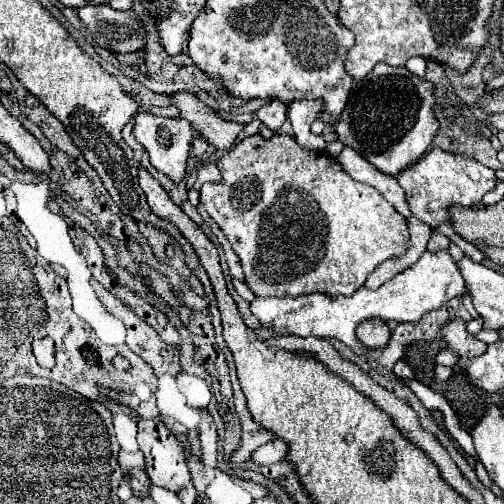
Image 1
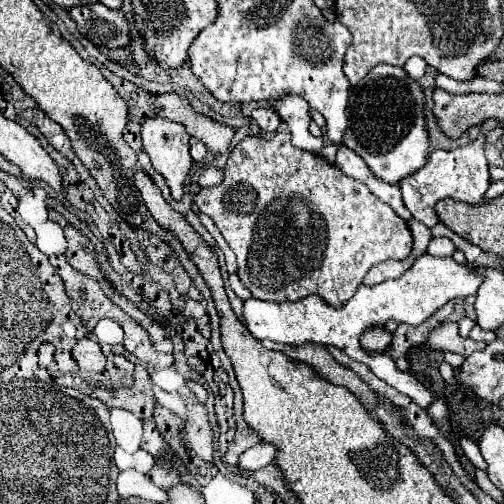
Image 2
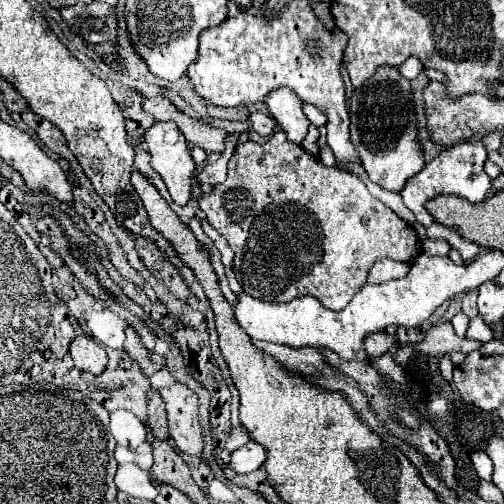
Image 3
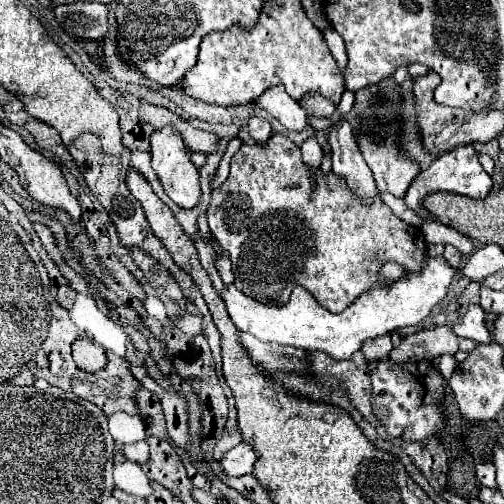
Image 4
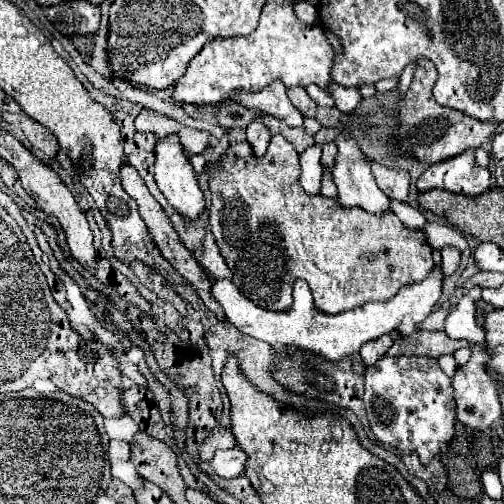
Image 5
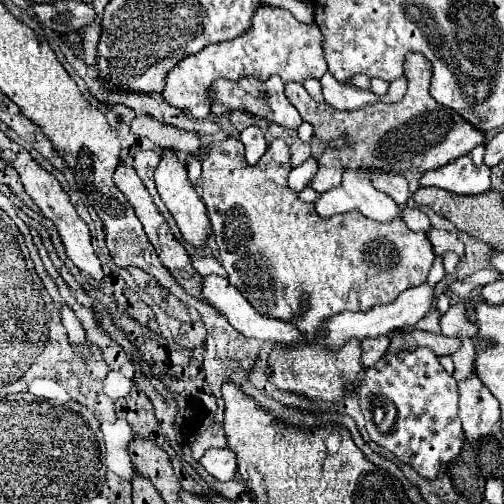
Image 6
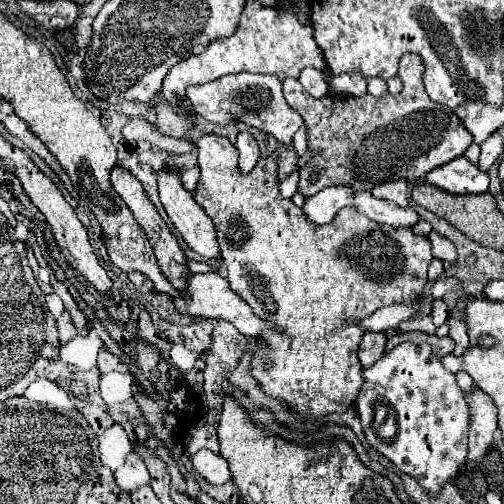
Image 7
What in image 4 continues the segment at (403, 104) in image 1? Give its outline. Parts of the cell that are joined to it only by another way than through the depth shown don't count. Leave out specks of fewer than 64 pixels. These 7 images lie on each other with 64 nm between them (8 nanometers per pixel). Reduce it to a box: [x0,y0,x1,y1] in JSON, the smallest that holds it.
[354,76,420,198]

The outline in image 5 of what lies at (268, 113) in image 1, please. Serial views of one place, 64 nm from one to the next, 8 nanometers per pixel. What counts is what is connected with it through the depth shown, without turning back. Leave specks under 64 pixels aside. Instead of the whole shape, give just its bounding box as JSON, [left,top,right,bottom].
[246,120,270,156]

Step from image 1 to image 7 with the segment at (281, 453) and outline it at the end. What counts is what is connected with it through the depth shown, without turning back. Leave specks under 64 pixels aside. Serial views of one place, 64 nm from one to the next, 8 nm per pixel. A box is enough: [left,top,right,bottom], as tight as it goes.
[192,450,232,486]

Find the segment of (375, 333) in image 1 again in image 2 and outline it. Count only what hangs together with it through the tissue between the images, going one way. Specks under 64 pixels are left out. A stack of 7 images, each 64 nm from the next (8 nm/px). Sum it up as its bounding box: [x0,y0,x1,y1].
[360,326,392,352]

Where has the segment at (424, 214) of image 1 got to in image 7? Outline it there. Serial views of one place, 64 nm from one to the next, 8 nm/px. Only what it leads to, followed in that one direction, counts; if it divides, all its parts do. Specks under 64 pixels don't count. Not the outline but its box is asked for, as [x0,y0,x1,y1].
[424,156,490,194]

